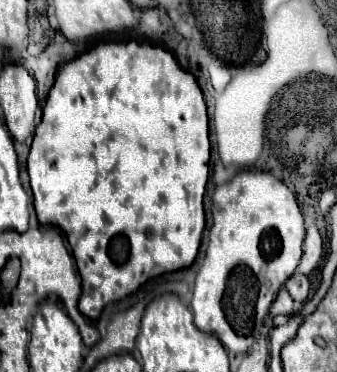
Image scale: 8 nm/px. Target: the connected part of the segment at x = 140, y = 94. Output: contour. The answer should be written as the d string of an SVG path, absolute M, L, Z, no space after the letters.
M102 41L96 43L86 53L64 61L54 77L54 85L48 91L42 121L36 127L34 141L30 145L28 155L28 173L30 173L30 187L34 193L34 207L40 223L60 227L68 243L72 247L78 273L82 277L82 297L80 297L80 311L90 317L98 319L104 305L110 301L118 301L130 293L134 293L142 283L148 279L162 275L166 271L176 271L182 267L192 265L200 247L200 235L204 229L204 209L202 199L206 191L206 181L210 173L210 133L208 133L208 111L202 99L202 91L196 83L196 77L180 67L178 59L172 51L152 45L152 43L138 43L138 41Z

